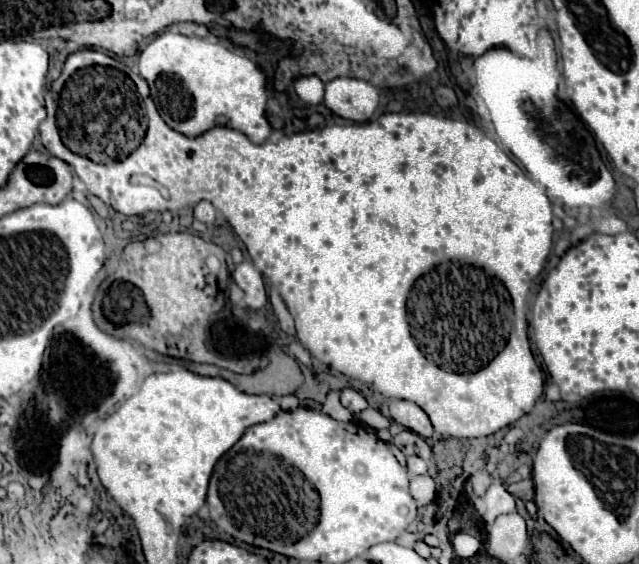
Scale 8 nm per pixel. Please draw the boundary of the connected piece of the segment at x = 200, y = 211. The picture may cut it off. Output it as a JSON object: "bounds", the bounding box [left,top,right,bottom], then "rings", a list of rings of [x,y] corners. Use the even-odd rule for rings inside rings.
{"bounds":[193,200,215,224],"rings":[[[201,200],[195,208],[193,208],[193,216],[195,220],[203,222],[203,224],[213,224],[215,222],[215,208],[211,202],[207,200]]]}

